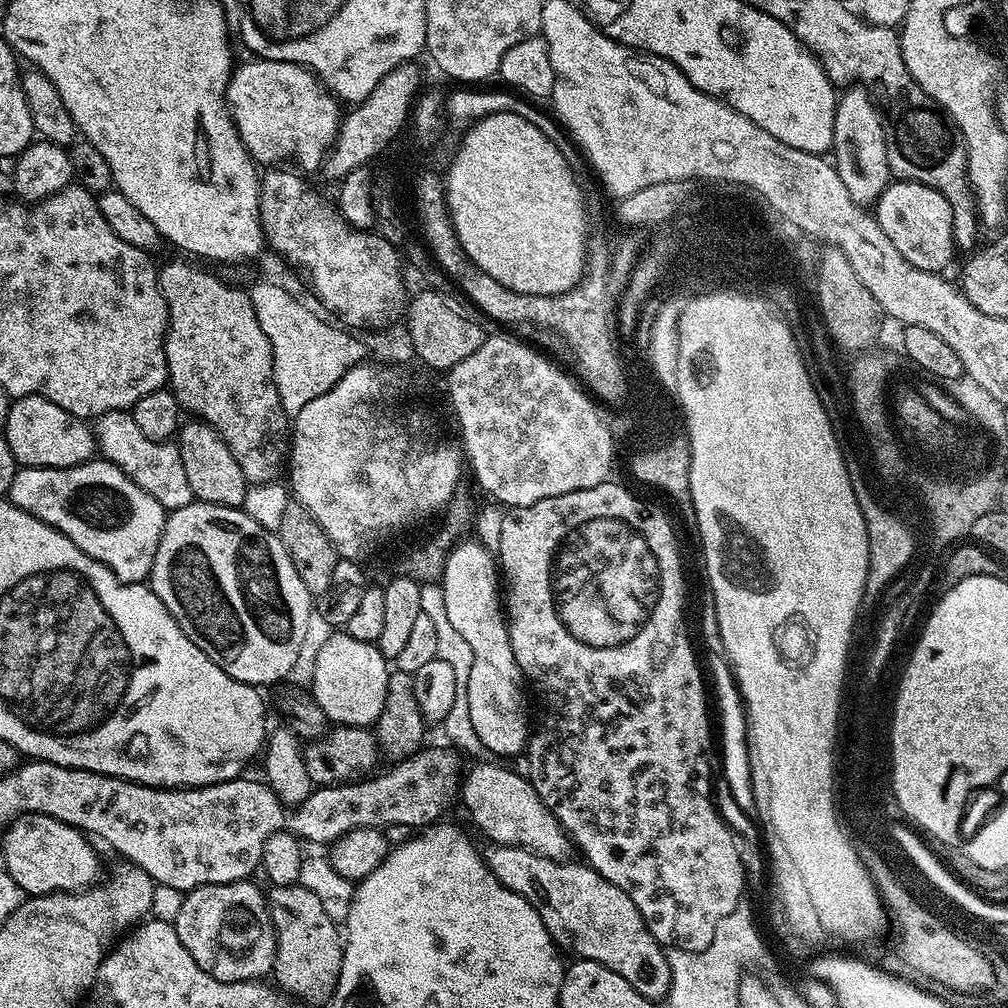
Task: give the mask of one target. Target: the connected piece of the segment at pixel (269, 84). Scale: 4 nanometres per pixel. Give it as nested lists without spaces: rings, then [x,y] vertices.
[[[259,58],[249,61],[233,71],[228,80],[226,99],[232,120],[252,159],[260,156],[257,165],[266,166],[273,156],[287,153],[292,158],[301,152],[304,155],[303,171],[319,173],[324,157],[340,133],[341,101],[301,64]]]

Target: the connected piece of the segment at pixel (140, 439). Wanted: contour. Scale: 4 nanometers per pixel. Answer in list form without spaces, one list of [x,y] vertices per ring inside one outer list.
[[[127,411],[107,412],[95,417],[94,435],[99,455],[108,463],[118,466],[166,510],[193,503],[190,481],[186,478],[186,466],[182,466],[182,454],[175,443],[146,438],[146,434],[138,430],[134,418]]]

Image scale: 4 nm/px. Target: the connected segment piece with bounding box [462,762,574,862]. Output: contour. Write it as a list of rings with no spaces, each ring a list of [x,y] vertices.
[[[476,762],[472,769],[467,769],[466,775],[463,777],[462,780],[462,800],[464,796],[464,804],[468,807],[468,812],[472,815],[472,820],[474,823],[477,824],[478,827],[481,828],[482,831],[485,832],[486,835],[489,836],[490,839],[493,841],[491,842],[493,845],[496,846],[507,846],[510,848],[529,848],[530,851],[538,853],[539,856],[545,856],[546,858],[550,858],[551,860],[558,860],[561,862],[567,861],[569,859],[568,856],[571,852],[574,852],[574,845],[568,835],[567,832],[564,831],[563,828],[560,827],[560,823],[556,821],[554,818],[554,814],[552,811],[544,805],[542,802],[542,798],[538,795],[538,793],[534,790],[534,786],[532,785],[531,780],[528,779],[527,775],[520,774],[518,776],[514,772],[510,772],[506,768],[499,768],[496,764],[480,764],[484,762]]]

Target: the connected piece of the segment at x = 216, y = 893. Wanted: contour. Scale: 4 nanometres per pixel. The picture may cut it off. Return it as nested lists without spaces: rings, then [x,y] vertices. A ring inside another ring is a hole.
[[[236,880],[233,884],[207,884],[201,888],[193,888],[185,895],[182,910],[174,923],[178,938],[186,950],[190,950],[190,958],[206,970],[218,982],[233,984],[234,982],[260,982],[264,976],[276,966],[276,928],[272,925],[272,913],[268,907],[265,893],[248,880]]]

